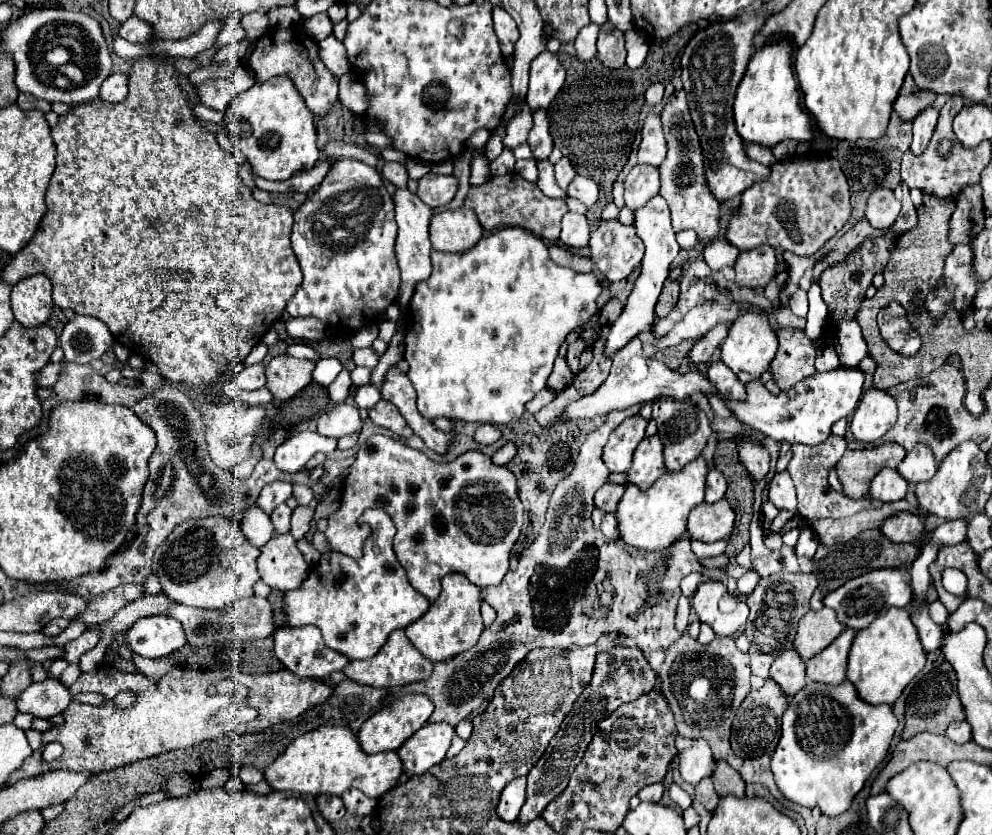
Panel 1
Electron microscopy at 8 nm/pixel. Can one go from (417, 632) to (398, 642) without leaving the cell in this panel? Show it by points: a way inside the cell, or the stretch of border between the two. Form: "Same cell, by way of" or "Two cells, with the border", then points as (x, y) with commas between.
Two cells, with the border (405, 629), (406, 636), (408, 636), (408, 638), (412, 641), (412, 644), (426, 658), (428, 658), (430, 662), (434, 663)

